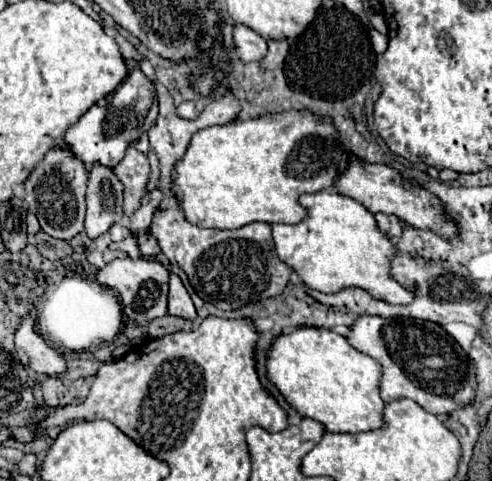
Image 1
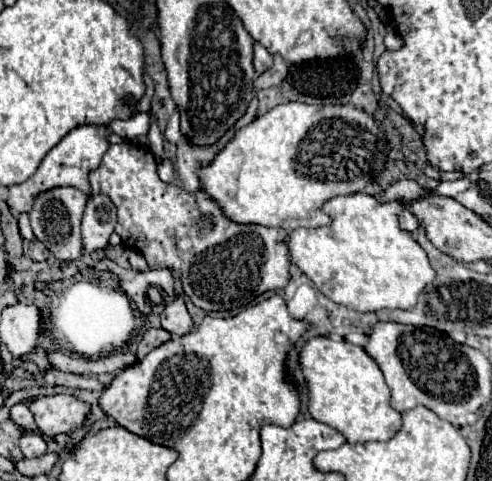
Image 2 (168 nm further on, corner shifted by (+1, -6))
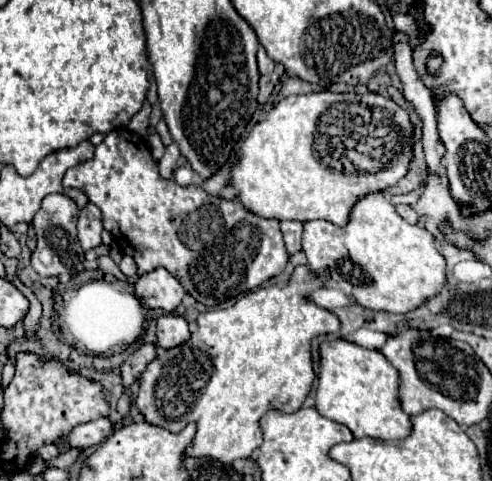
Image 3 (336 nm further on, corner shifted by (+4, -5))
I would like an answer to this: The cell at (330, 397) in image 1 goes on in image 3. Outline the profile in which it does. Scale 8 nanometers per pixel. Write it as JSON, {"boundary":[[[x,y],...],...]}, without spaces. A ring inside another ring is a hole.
{"boundary":[[[345,339],[323,341],[319,351],[321,361],[315,407],[323,417],[347,425],[357,439],[373,437],[391,441],[405,439],[411,433],[411,417],[401,409],[399,403],[401,377],[381,351],[371,351]]]}

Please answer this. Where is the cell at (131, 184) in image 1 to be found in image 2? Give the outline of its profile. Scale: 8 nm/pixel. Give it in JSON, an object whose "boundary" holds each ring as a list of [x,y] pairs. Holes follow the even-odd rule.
{"boundary":[[[126,140],[122,144],[112,144],[102,160],[102,166],[90,172],[92,192],[104,192],[118,208],[116,234],[120,234],[124,246],[144,254],[148,266],[170,268],[182,282],[184,294],[192,300],[194,306],[212,312],[212,310],[234,310],[246,308],[254,298],[262,296],[268,290],[280,290],[288,284],[290,258],[286,250],[288,232],[282,228],[266,228],[258,224],[234,224],[230,222],[214,202],[200,194],[188,194],[178,186],[164,184],[156,172],[154,154],[140,146],[138,142]]]}

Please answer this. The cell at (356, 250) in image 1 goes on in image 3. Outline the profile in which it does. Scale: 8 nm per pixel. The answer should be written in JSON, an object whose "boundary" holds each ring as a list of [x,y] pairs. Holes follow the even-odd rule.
{"boundary":[[[381,191],[357,201],[351,209],[351,221],[345,227],[323,219],[307,221],[303,251],[313,271],[331,273],[325,287],[355,295],[361,307],[375,311],[409,313],[439,295],[447,279],[445,257],[437,249],[435,237],[427,229],[407,223]]]}

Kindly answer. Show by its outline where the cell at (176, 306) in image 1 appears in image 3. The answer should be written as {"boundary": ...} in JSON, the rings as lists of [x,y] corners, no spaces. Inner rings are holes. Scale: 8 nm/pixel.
{"boundary":[[[173,313],[173,315],[161,317],[157,321],[157,343],[155,343],[155,347],[173,349],[173,347],[185,343],[189,337],[191,337],[191,333],[187,329],[185,317],[179,317]]]}

